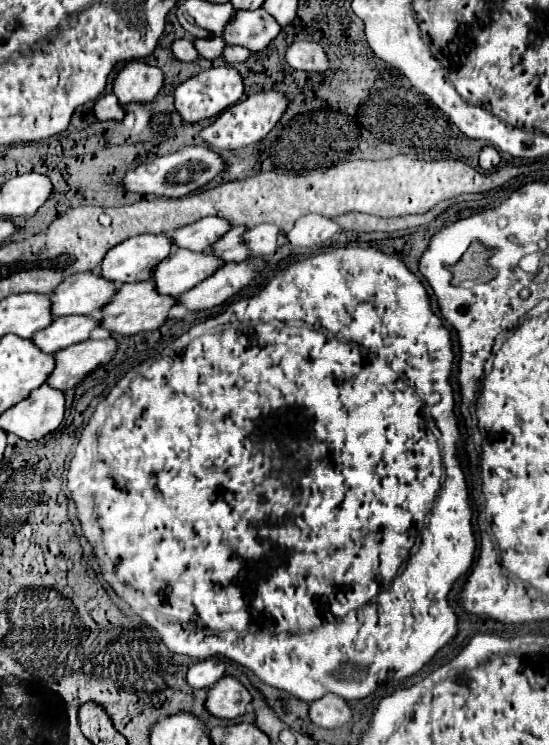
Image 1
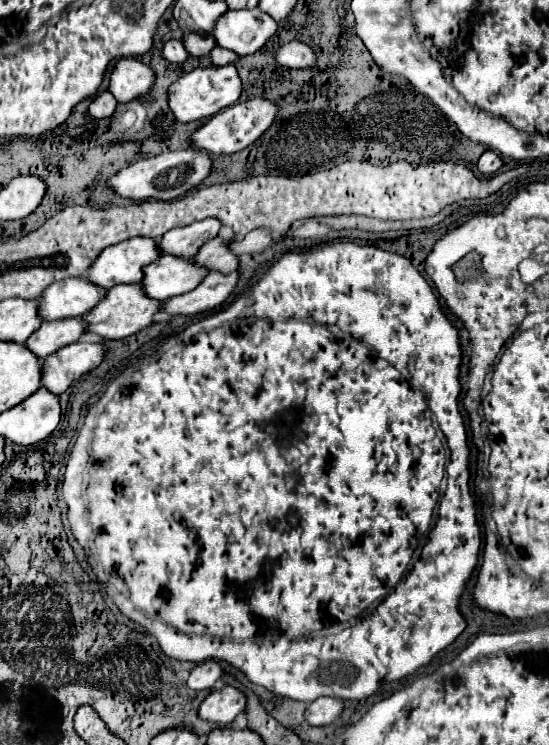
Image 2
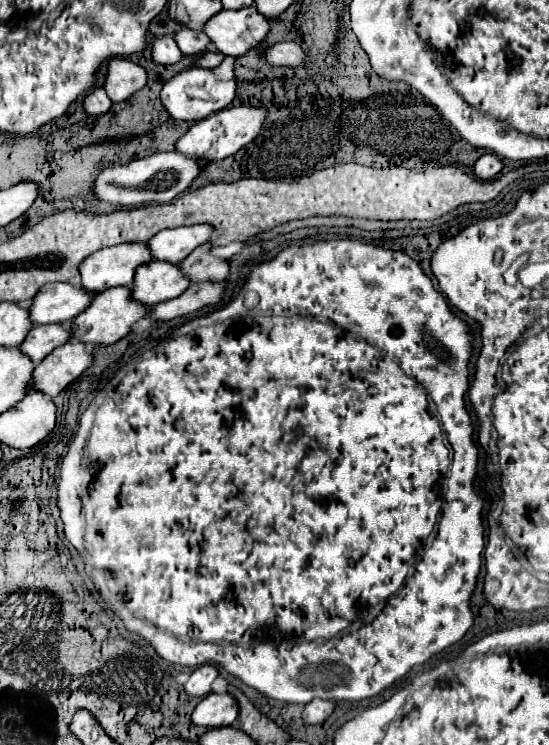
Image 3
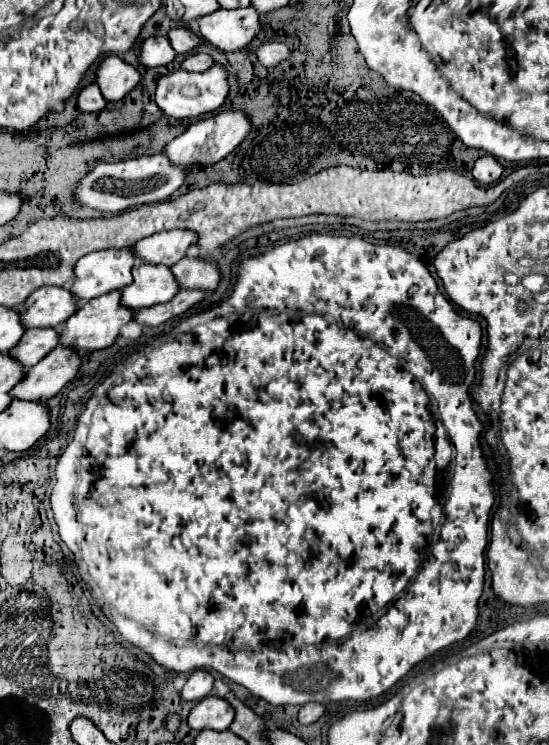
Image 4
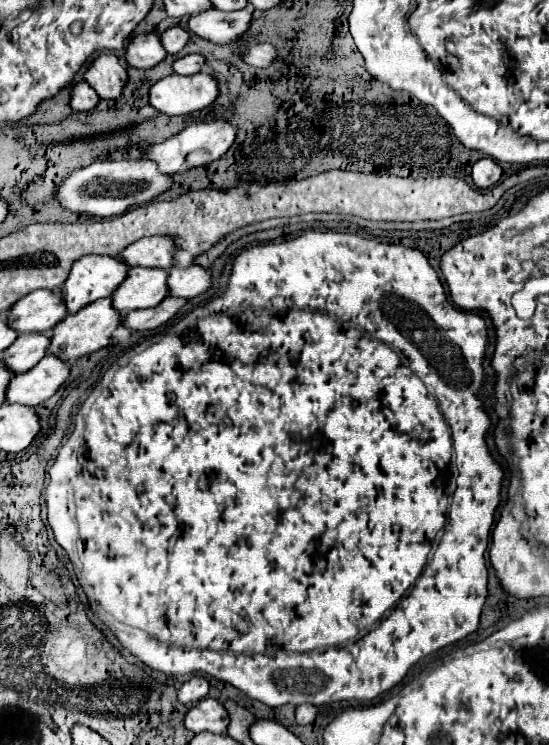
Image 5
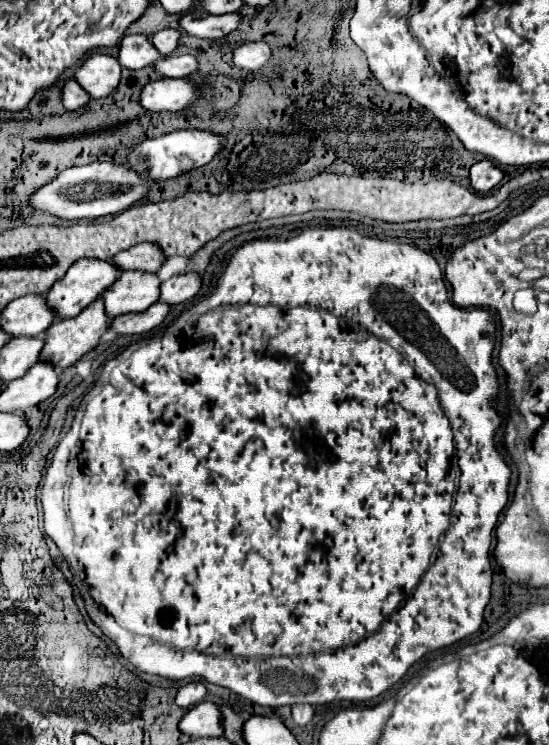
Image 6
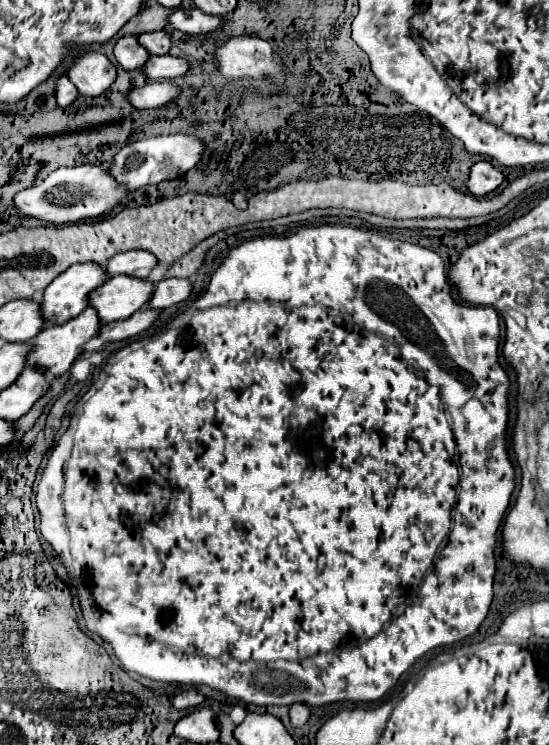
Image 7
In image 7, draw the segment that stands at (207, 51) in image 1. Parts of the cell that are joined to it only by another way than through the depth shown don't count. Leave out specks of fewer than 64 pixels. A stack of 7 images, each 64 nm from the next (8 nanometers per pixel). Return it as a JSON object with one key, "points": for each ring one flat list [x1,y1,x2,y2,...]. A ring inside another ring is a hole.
{"points":[[160,30,160,32,148,32,148,34,140,34,138,36,140,44,150,52,150,54,156,54,156,56,164,56,168,54,170,46,172,46,172,40,170,40,170,34]]}

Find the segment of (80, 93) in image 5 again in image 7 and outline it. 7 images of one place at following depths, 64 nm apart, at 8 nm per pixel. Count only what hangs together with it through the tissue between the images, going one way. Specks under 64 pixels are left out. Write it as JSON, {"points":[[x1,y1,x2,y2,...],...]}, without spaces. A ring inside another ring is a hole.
{"points":[[68,76,58,78,58,86,56,86,56,100,62,108,68,108,70,104,74,104,78,100,80,92,76,90,76,86,68,80]]}

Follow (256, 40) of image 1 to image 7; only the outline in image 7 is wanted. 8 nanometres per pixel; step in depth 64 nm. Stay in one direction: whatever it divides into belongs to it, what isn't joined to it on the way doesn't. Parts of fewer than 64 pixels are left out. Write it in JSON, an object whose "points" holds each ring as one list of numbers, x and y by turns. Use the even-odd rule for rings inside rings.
{"points":[[178,8,170,16,170,24,186,34,210,34,224,26,224,18,204,14,198,8]]}

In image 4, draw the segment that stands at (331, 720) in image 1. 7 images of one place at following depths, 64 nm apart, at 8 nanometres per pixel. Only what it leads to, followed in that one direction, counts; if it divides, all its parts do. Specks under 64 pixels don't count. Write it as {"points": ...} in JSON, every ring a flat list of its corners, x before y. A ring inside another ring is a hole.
{"points":[[308,702,300,708,300,714,298,714,298,720,300,724,312,724,316,720,320,720,326,712,326,706,322,702]]}

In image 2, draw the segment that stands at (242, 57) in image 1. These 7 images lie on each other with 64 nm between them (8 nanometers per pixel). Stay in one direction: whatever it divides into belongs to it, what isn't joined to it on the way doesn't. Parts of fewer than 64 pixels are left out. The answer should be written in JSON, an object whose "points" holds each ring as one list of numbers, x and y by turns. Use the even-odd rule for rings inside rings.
{"points":[[216,46,216,48,212,50,212,54,210,54,210,62,212,62,214,66,234,64,236,60,240,60,240,56,236,56,236,52,228,52,228,50,220,48,220,46]]}

